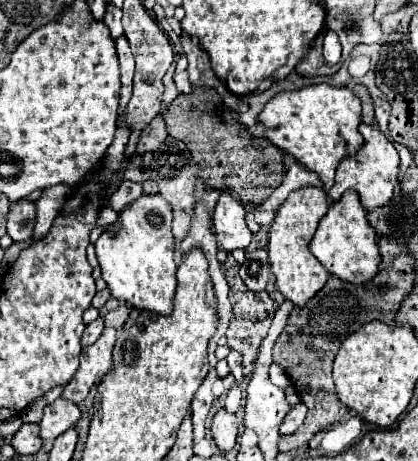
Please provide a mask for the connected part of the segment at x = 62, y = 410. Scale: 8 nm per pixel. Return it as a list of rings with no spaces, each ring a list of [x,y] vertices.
[[[56,399],[54,403],[46,405],[44,417],[40,421],[40,435],[42,435],[44,443],[52,443],[66,429],[74,427],[78,417],[80,417],[80,409],[78,409],[78,405],[74,405],[70,401]]]

